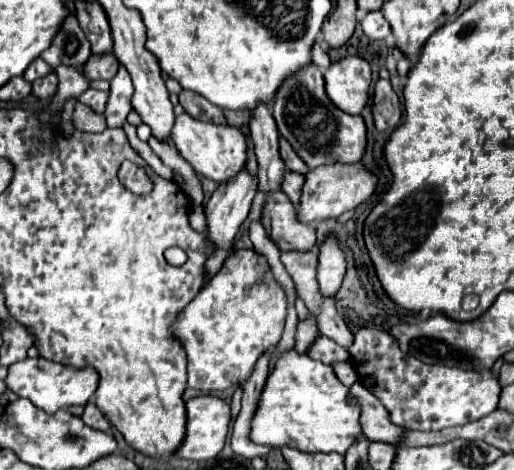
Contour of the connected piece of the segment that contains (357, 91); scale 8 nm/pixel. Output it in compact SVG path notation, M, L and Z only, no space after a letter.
M346 56L334 62L326 74L326 94L346 114L362 114L372 82L370 64L360 56Z

